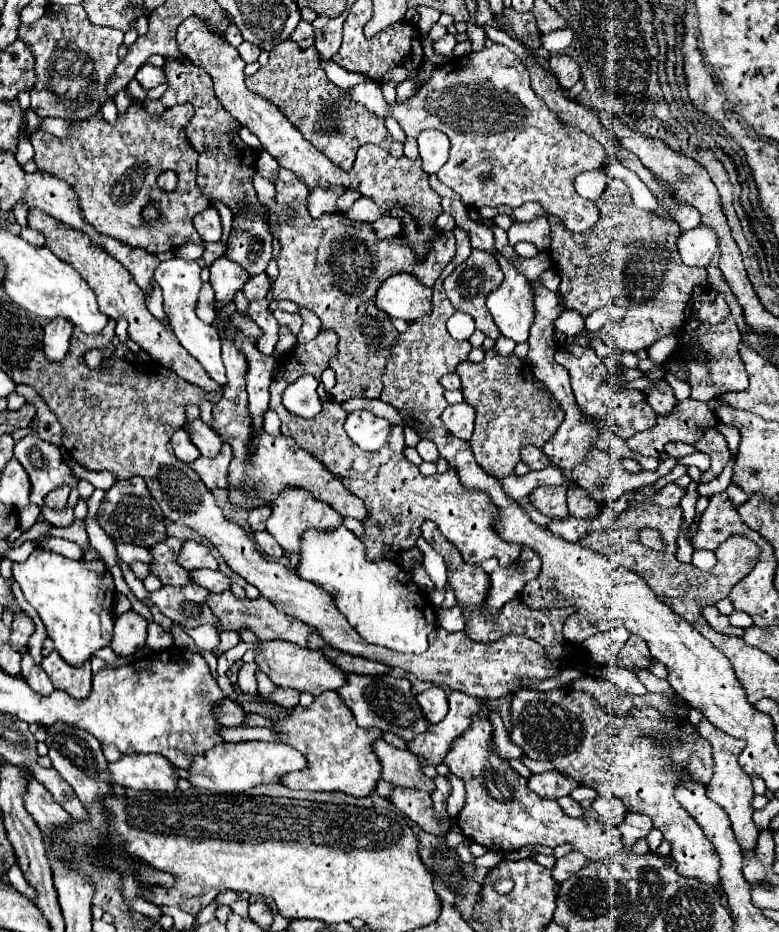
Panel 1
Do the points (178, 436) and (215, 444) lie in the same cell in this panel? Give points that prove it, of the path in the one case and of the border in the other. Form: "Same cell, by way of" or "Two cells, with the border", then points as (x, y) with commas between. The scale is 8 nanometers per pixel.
Two cells, with the border (188, 435), (191, 438), (192, 444), (195, 445), (195, 447), (199, 450), (200, 456)

